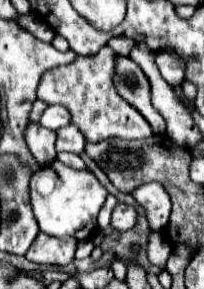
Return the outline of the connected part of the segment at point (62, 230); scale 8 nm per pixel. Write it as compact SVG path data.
M61 161L43 165L31 179L31 207L39 229L51 237L89 239L97 231L97 213L107 197L107 189L97 181L91 171L77 171Z

